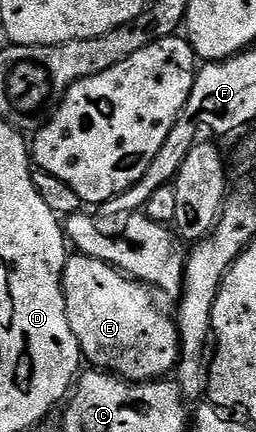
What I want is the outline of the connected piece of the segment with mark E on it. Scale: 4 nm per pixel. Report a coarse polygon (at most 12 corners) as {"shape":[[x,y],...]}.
{"shape":[[73,254],[64,296],[80,354],[133,383],[180,361],[153,288]]}

